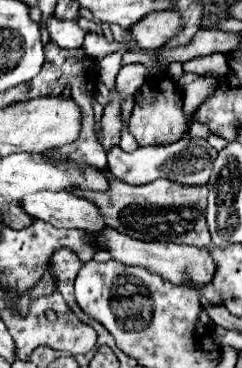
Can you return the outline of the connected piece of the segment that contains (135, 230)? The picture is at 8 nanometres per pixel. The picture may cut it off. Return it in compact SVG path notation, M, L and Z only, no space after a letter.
M111 178L111 188L107 192L81 192L77 190L79 196L85 196L87 200L95 200L95 204L99 206L99 212L105 218L105 224L121 234L129 234L135 240L159 240L159 242L177 242L177 244L189 244L189 246L197 246L197 248L211 248L211 236L207 230L207 222L205 222L205 210L207 210L207 184L203 186L183 186L183 184L175 184L171 180L155 180L151 184L143 184L143 186L129 186L123 184L121 180Z

